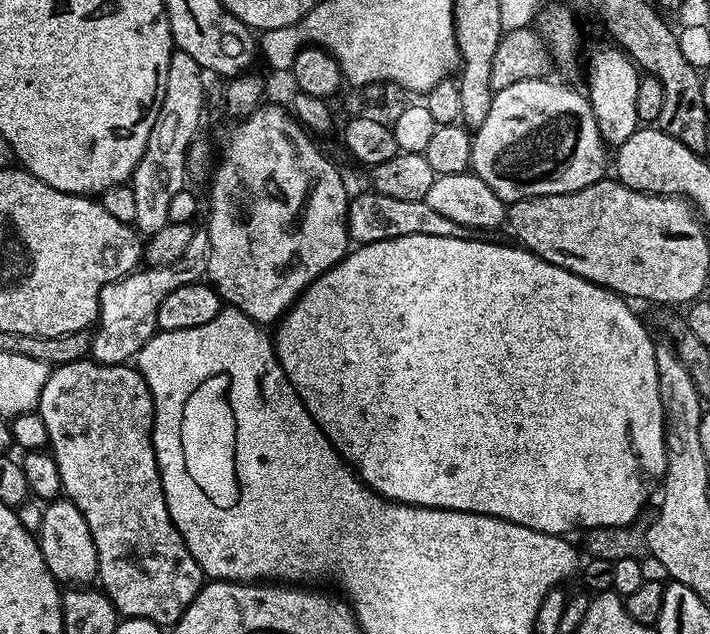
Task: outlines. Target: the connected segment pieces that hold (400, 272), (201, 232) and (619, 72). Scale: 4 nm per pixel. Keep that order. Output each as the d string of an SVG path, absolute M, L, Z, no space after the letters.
M410 234L410 235L409 235L409 236L403 236L403 237L402 237L402 238L390 238L390 239L389 239L389 240L387 240L387 241L386 241L386 242L374 242L374 243L373 243L373 244L361 244L361 245L359 245L359 246L356 246L356 247L353 247L353 248L352 248L352 249L351 249L351 251L349 251L349 253L348 253L348 255L346 255L346 256L343 256L343 257L342 257L342 259L341 259L341 260L340 260L340 261L339 261L339 262L338 262L338 263L337 263L337 264L335 264L335 266L334 266L334 267L332 267L332 268L331 268L331 269L330 269L330 270L326 270L326 271L325 271L325 272L323 272L323 273L322 273L322 275L321 275L321 276L320 276L320 277L318 277L318 279L317 279L317 280L315 280L315 282L313 282L313 283L312 283L312 285L310 285L310 286L309 286L309 288L307 288L307 289L306 289L306 291L305 291L305 292L303 292L303 294L301 294L301 296L300 296L300 297L299 297L299 298L298 298L298 299L296 299L296 300L295 300L295 302L294 302L294 303L293 303L293 304L292 304L292 307L291 307L291 308L289 308L289 309L288 309L288 311L287 311L287 312L285 312L285 313L284 313L284 315L283 315L283 317L282 317L282 319L281 319L281 320L280 320L280 321L279 321L279 323L277 323L277 324L276 324L276 325L275 325L275 328L274 328L274 347L275 347L275 350L276 350L276 357L277 357L277 358L278 358L278 362L279 362L279 363L280 363L280 365L281 365L281 366L282 366L282 370L283 370L283 371L284 371L284 373L285 373L285 374L286 374L286 378L287 378L287 379L288 379L288 380L289 380L289 382L291 382L291 383L292 383L292 385L293 385L293 386L294 386L294 390L295 390L295 391L296 391L296 393L297 393L297 394L299 394L299 396L300 396L300 400L301 400L301 402L303 402L303 404L304 404L304 408L305 408L305 410L307 410L307 411L308 411L308 412L309 412L309 414L311 414L311 415L312 415L312 417L313 417L313 418L314 418L314 422L315 422L315 423L316 423L316 424L317 424L317 425L318 425L318 427L319 427L319 428L320 428L320 429L321 429L321 430L323 430L323 432L324 432L324 433L326 433L326 435L328 435L328 440L329 440L329 442L330 442L330 443L331 443L331 444L333 444L333 445L334 445L334 447L335 447L335 448L336 448L336 451L337 451L337 452L339 452L339 453L340 453L340 455L341 455L341 456L343 456L343 457L344 457L344 459L345 459L345 461L347 461L347 463L348 463L348 464L349 464L349 465L352 465L352 466L354 466L354 471L355 471L355 473L356 473L356 475L357 475L357 476L359 476L359 477L360 477L360 479L361 479L361 480L363 480L363 481L364 481L364 483L365 483L365 484L367 484L367 485L368 485L368 487L369 487L369 488L373 488L373 489L374 489L374 490L375 490L375 491L376 491L376 492L377 492L377 494L379 494L379 495L380 495L380 496L385 496L385 497L386 497L386 499L387 499L387 500L397 500L397 502L398 502L398 503L399 503L399 504L414 504L414 505L416 505L416 507L418 507L418 508L445 508L445 509L446 509L446 510L458 510L458 511L459 511L459 512L477 512L477 513L478 513L478 514L486 514L486 515L487 515L487 516L493 516L493 517L494 517L494 518L502 518L502 519L503 519L503 520L505 520L505 521L506 521L506 522L514 522L514 523L515 523L515 524L517 524L517 525L518 525L518 526L526 526L526 527L527 527L527 528L529 528L529 529L530 529L530 530L538 530L538 531L539 531L539 532L554 532L554 533L557 533L557 534L568 534L568 531L570 531L570 530L571 530L571 528L580 528L580 527L581 527L581 528L580 528L580 529L584 529L584 530L587 530L587 529L590 529L590 528L594 528L594 527L624 527L624 526L625 526L625 525L629 525L629 524L631 524L631 523L632 523L632 522L633 522L633 521L634 521L634 520L636 520L636 518L637 518L637 517L638 517L638 516L640 516L640 514L641 514L641 513L642 513L642 512L643 512L643 510L644 510L644 509L645 509L645 507L646 507L646 505L647 505L647 504L648 504L648 503L649 503L649 500L650 500L650 499L648 499L648 495L650 495L650 494L651 494L651 492L652 492L652 487L654 487L654 486L655 486L655 484L656 484L656 487L657 487L657 485L659 485L659 484L660 484L660 483L661 483L661 481L663 481L663 479L664 479L664 471L666 471L666 470L667 470L667 469L668 469L668 467L667 467L667 466L666 466L666 446L665 446L665 445L664 445L664 411L663 411L663 410L662 410L662 406L661 406L661 405L660 405L660 395L659 395L659 394L658 394L658 370L657 370L657 369L656 369L656 344L655 344L655 343L654 343L654 339L653 339L653 340L652 340L652 336L651 336L651 334L650 334L650 333L648 333L648 328L647 328L647 326L646 326L646 325L644 325L644 324L643 324L643 322L642 322L642 321L640 321L640 320L639 320L639 318L638 318L638 317L636 317L636 316L635 316L635 314L634 314L634 313L632 313L632 308L633 308L633 305L632 305L632 304L631 304L631 303L629 303L629 301L628 301L628 300L627 300L627 299L625 299L625 297L623 297L623 296L619 296L619 294L618 294L618 293L616 293L616 292L610 292L610 291L608 291L608 289L606 289L606 288L603 288L603 287L602 287L602 286L598 286L598 285L597 285L597 284L595 284L595 283L594 283L594 282L590 282L590 281L589 281L589 280L587 280L587 279L586 279L586 278L582 278L582 277L581 277L581 276L579 276L579 275L578 275L578 274L574 274L574 273L573 273L573 272L571 272L571 271L570 271L570 270L566 270L566 269L565 269L565 268L563 268L563 267L562 267L562 266L554 266L554 265L553 265L553 264L551 264L551 263L550 263L550 262L546 262L546 261L545 261L545 260L543 260L543 258L542 258L542 257L540 257L540 256L536 256L536 255L534 255L534 253L533 253L533 252L529 252L529 251L528 251L528 249L527 249L527 248L525 248L525 247L523 247L523 246L515 246L515 247L516 247L516 248L511 248L511 246L510 246L510 245L508 245L508 244L491 244L491 242L490 242L490 241L488 241L488 240L468 240L468 239L469 239L469 238L465 238L465 237L464 237L464 236L455 236L455 237L454 237L454 238L430 238L430 234Z
M198 228L195 229L188 248L176 262L137 269L104 286L99 295L97 328L91 335L91 359L100 364L114 365L127 363L138 356L145 342L157 331L158 308L163 299L182 286L199 283L207 275L209 262L209 234L207 229Z
M619 47L600 48L588 64L588 88L586 95L592 104L594 118L605 145L618 146L626 142L641 127L638 118L638 82L642 72L631 56Z

